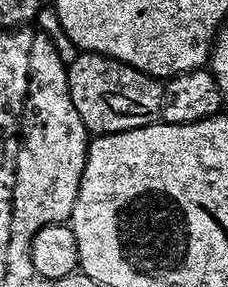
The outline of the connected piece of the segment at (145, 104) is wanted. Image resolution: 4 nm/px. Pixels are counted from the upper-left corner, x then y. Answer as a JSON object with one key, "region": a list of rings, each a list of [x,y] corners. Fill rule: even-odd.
{"region":[[[93,51],[80,53],[77,59],[67,66],[67,69],[70,101],[74,101],[74,109],[78,109],[78,117],[82,117],[85,127],[93,136],[122,133],[123,131],[131,132],[160,119],[164,83],[152,75],[142,73],[117,59],[111,59],[108,55],[99,55]]]}

